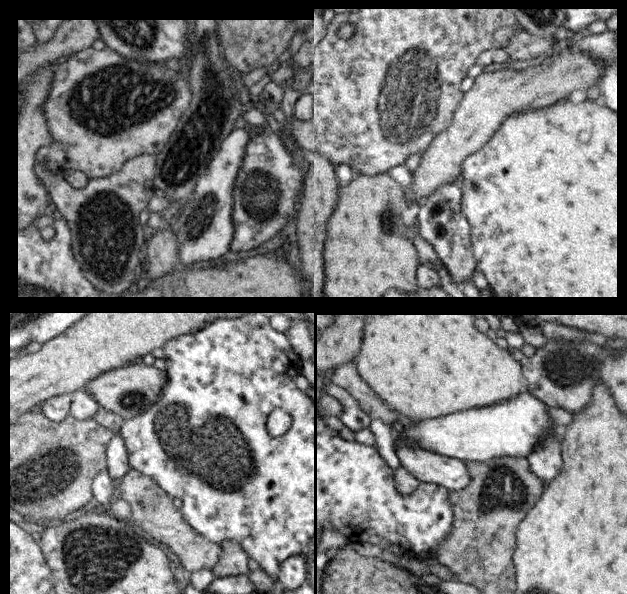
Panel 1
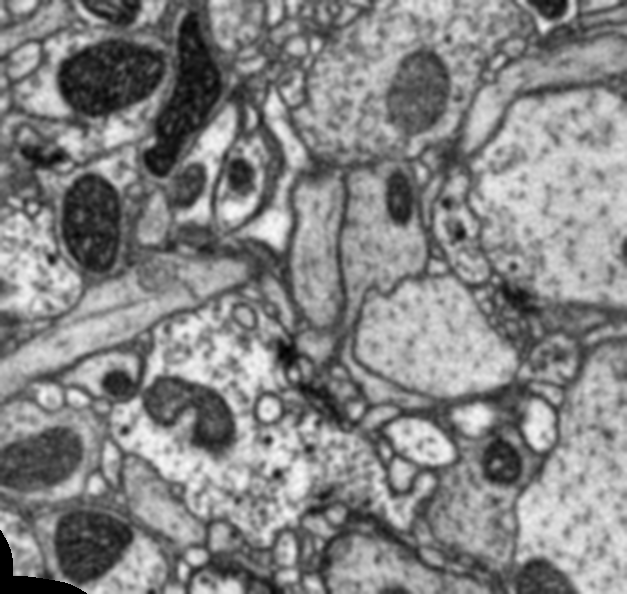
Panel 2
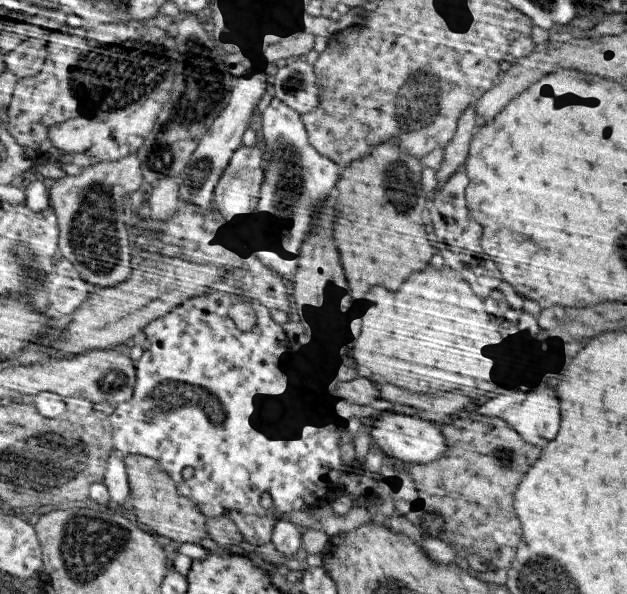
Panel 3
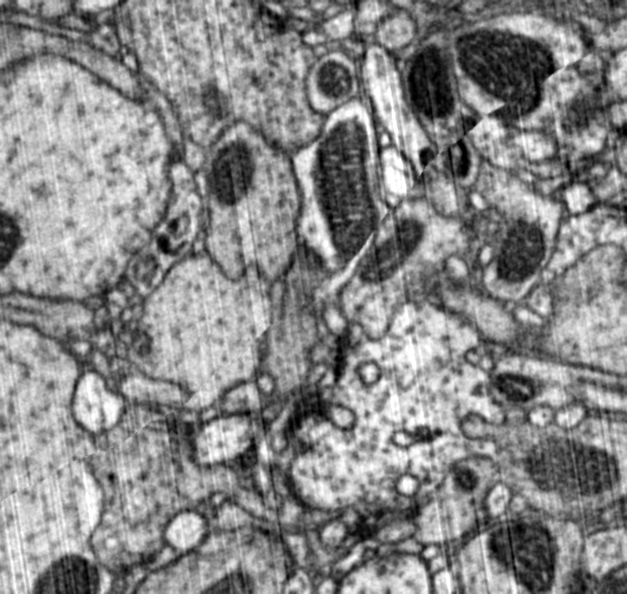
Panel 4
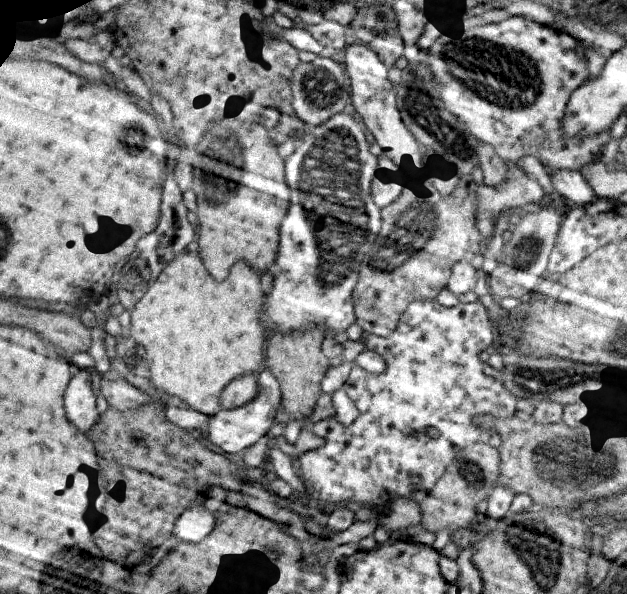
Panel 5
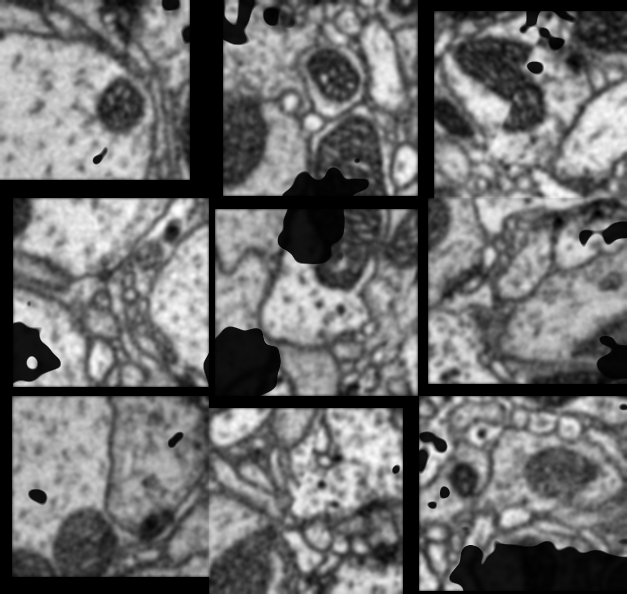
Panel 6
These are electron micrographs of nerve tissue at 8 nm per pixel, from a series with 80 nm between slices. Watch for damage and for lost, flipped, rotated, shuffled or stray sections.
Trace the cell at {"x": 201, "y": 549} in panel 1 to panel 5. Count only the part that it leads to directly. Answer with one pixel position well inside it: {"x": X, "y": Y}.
{"x": 451, "y": 504}

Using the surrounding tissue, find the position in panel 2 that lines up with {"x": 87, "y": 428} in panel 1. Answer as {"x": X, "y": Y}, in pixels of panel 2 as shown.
{"x": 78, "y": 412}

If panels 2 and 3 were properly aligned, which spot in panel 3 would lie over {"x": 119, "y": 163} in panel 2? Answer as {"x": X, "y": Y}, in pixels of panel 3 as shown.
{"x": 119, "y": 163}

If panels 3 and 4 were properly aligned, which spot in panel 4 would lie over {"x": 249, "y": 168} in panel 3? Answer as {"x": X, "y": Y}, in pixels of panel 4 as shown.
{"x": 385, "y": 162}

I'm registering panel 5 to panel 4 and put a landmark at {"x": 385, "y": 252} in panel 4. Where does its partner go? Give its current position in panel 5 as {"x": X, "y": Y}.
{"x": 393, "y": 246}

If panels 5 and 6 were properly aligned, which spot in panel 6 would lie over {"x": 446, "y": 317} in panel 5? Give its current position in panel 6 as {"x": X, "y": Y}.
{"x": 450, "y": 316}

